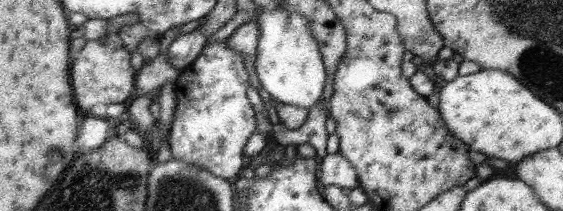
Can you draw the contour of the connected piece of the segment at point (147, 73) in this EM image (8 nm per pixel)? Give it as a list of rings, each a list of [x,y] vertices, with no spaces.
[[[157,55],[157,59],[144,63],[143,67],[137,72],[135,78],[135,88],[133,89],[133,98],[145,96],[152,90],[157,90],[163,83],[175,83],[180,76],[181,71],[169,65],[169,55]]]

